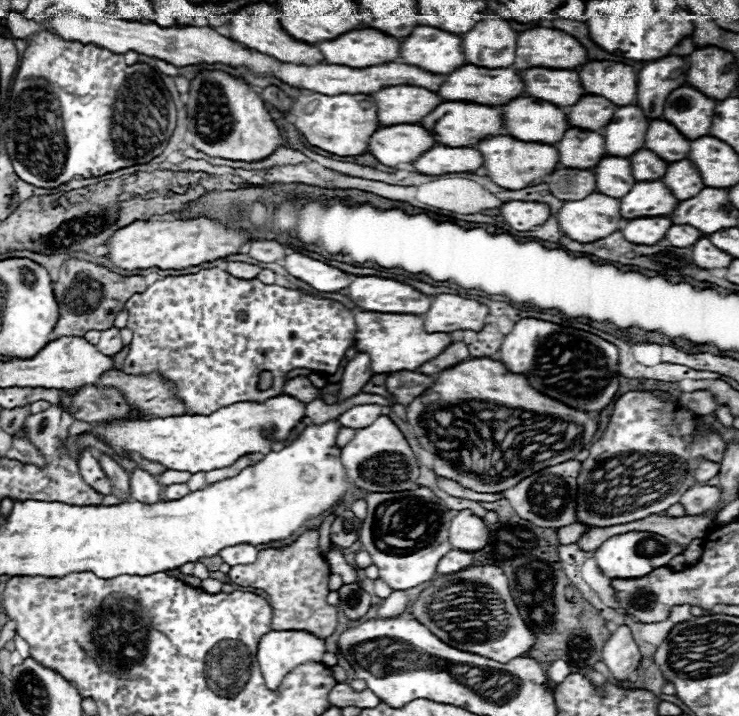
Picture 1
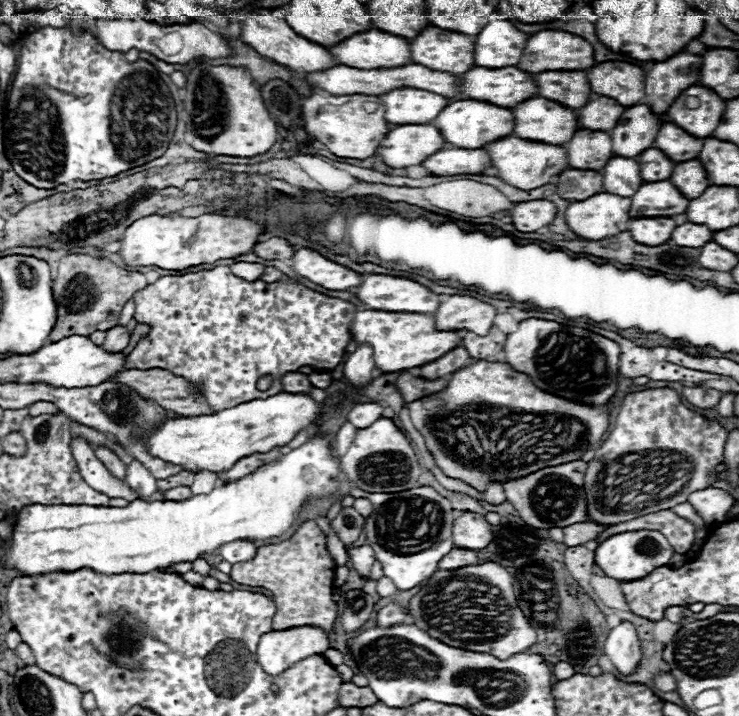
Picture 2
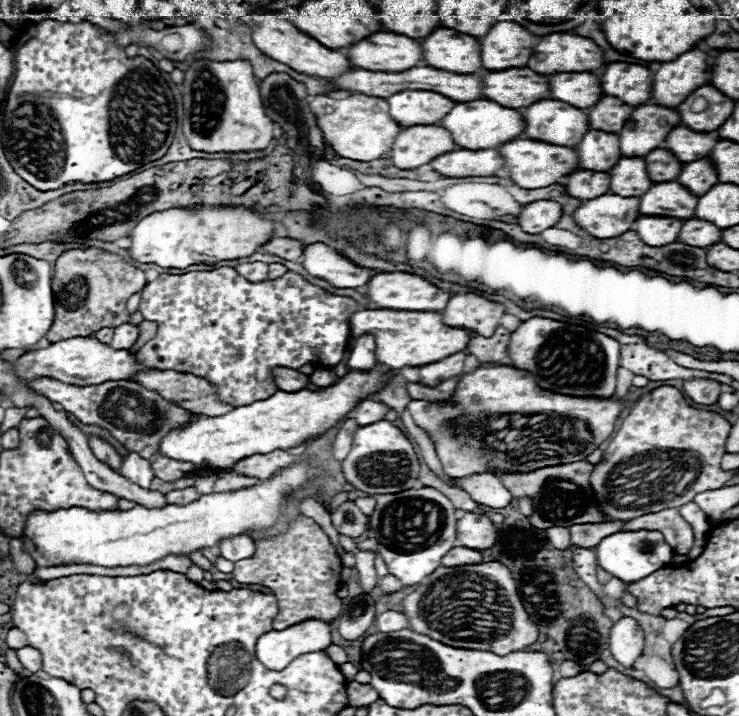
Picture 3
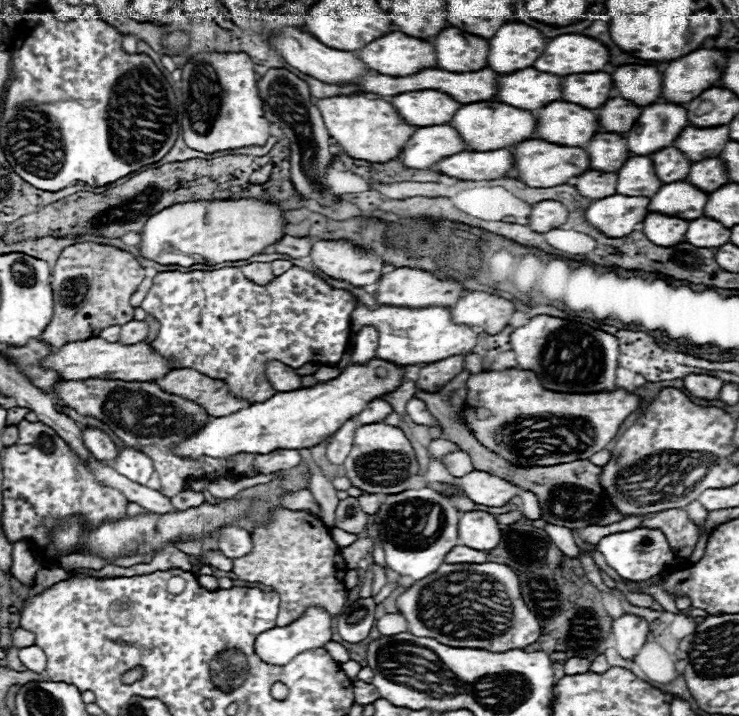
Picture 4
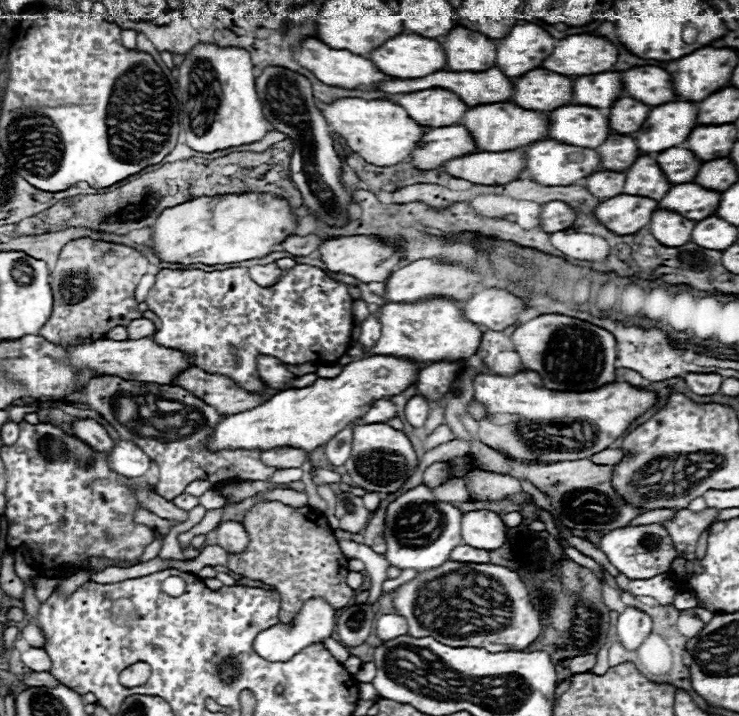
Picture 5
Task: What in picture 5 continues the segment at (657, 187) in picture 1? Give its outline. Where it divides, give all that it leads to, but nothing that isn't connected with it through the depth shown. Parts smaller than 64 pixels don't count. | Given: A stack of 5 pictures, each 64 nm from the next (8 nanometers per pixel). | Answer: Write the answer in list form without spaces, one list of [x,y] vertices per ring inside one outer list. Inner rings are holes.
[[[694,182],[676,184],[658,202],[658,208],[674,210],[688,220],[698,222],[708,216],[714,216],[714,208],[718,208],[718,196],[722,196],[722,194],[716,190],[708,190],[708,188],[694,184]]]

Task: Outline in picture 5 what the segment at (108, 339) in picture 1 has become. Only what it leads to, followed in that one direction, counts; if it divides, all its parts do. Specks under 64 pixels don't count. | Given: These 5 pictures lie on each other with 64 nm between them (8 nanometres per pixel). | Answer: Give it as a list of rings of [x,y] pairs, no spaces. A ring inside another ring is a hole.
[[[146,318],[130,322],[130,326],[126,330],[130,334],[130,340],[138,340],[142,336],[154,336],[156,334],[156,326],[152,324],[152,320],[146,320]]]

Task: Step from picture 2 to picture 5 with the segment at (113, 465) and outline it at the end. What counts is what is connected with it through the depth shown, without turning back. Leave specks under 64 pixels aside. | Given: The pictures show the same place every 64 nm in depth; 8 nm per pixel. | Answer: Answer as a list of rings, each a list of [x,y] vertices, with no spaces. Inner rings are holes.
[[[76,418],[70,424],[72,424],[72,432],[78,438],[82,438],[84,442],[88,442],[92,448],[96,448],[100,452],[110,452],[112,450],[114,440],[108,436],[104,426],[100,426],[96,420],[92,420],[92,418]]]

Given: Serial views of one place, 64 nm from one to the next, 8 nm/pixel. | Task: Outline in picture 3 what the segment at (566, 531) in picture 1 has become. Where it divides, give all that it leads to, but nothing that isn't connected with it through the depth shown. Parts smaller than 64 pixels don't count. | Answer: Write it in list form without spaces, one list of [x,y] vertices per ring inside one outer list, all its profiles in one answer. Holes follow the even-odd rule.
[[[622,520],[604,522],[604,524],[576,524],[574,528],[570,528],[570,538],[572,538],[574,546],[594,548],[602,538],[622,530],[624,524],[626,522],[622,522]]]

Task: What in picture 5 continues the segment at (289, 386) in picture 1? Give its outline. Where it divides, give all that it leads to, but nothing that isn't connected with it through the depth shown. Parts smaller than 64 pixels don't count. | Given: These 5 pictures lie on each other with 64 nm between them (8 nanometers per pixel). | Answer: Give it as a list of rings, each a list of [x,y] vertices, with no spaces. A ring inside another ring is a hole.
[[[258,356],[258,374],[272,388],[288,388],[286,382],[294,376],[286,370],[284,362],[274,360],[272,356]]]

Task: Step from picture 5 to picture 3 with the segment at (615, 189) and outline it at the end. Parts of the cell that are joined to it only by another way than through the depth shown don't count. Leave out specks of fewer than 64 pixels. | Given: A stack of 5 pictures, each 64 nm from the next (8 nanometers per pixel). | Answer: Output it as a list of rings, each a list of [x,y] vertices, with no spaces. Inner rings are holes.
[[[578,170],[570,174],[570,184],[566,186],[568,194],[580,200],[592,200],[610,192],[610,174],[594,170]]]

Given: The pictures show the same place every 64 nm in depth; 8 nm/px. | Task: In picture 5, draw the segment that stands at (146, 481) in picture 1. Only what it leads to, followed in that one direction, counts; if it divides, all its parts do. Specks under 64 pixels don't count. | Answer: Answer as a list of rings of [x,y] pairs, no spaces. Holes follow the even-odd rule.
[[[118,440],[110,452],[110,460],[118,474],[130,478],[144,476],[150,466],[150,458],[132,440]]]

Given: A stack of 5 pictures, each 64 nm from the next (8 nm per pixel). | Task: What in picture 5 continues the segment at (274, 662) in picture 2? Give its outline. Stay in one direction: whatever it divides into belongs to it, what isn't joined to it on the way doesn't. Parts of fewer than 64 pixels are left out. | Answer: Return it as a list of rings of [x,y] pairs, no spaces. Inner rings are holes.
[[[310,598],[302,606],[302,612],[298,612],[294,622],[276,624],[268,630],[262,630],[254,640],[254,650],[258,652],[258,656],[262,656],[268,662],[286,662],[294,654],[298,654],[302,648],[328,638],[334,632],[334,626],[336,626],[336,610],[322,598]]]

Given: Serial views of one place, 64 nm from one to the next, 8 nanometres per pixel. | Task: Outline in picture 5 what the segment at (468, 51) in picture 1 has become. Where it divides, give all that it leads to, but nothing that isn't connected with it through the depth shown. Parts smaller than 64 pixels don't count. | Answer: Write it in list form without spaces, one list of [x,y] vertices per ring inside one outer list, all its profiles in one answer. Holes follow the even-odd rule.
[[[536,24],[514,26],[512,32],[498,40],[496,66],[510,78],[520,78],[540,64],[554,50],[556,40]]]

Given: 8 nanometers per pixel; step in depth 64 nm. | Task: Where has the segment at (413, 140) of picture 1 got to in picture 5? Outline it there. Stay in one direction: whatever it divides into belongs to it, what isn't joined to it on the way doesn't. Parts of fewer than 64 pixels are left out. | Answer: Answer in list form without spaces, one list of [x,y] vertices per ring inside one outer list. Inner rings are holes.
[[[460,124],[440,126],[424,134],[420,146],[412,154],[412,164],[416,168],[434,170],[454,156],[466,156],[466,152],[478,152],[472,134]]]

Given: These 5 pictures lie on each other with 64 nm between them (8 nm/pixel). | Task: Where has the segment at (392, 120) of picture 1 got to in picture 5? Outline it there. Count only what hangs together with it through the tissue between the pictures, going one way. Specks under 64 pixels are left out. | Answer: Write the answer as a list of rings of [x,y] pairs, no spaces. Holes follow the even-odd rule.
[[[444,88],[404,94],[396,104],[400,104],[418,124],[432,128],[458,124],[468,108],[454,92]]]

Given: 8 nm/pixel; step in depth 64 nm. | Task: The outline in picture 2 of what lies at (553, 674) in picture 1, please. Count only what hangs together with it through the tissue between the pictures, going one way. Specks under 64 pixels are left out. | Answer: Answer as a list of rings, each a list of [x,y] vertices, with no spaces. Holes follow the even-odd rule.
[[[558,662],[556,666],[554,666],[554,676],[556,676],[556,680],[564,680],[564,678],[570,678],[570,676],[574,676],[576,672],[574,672],[574,666],[572,664],[568,664],[568,662]]]

